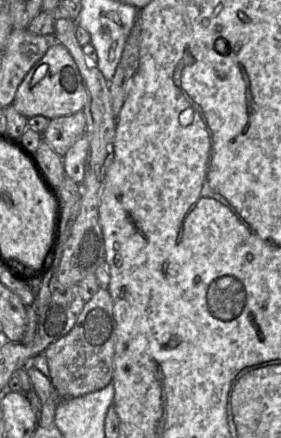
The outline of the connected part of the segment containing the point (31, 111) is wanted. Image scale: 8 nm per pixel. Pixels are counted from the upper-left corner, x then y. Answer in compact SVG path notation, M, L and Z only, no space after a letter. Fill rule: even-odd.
M59 42L29 70L19 85L12 106L27 119L41 115L47 119L72 115L82 111L87 102L87 89L69 51Z

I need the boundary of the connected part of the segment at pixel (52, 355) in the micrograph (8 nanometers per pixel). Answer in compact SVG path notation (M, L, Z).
M99 288L84 304L73 328L44 351L50 380L61 398L82 396L107 386L113 378L116 334L113 301L106 288Z

